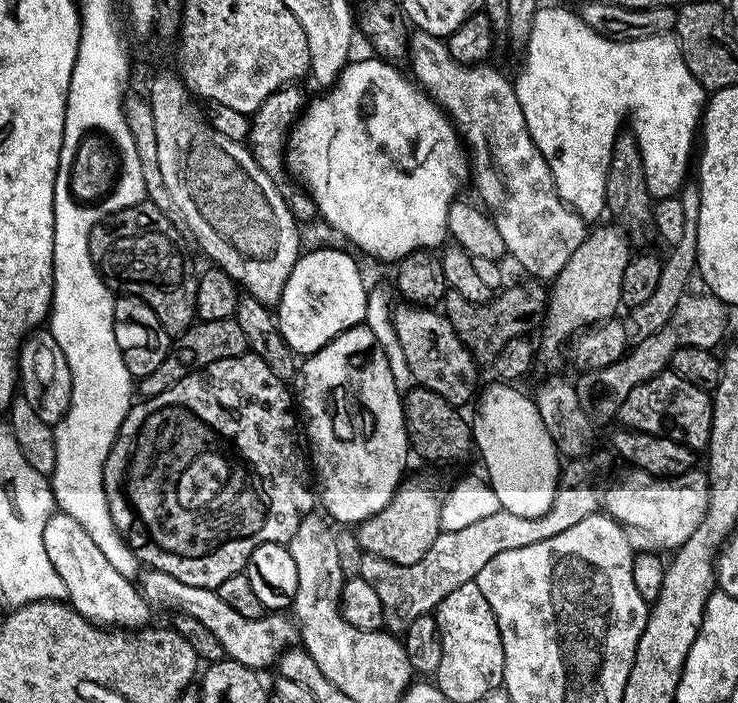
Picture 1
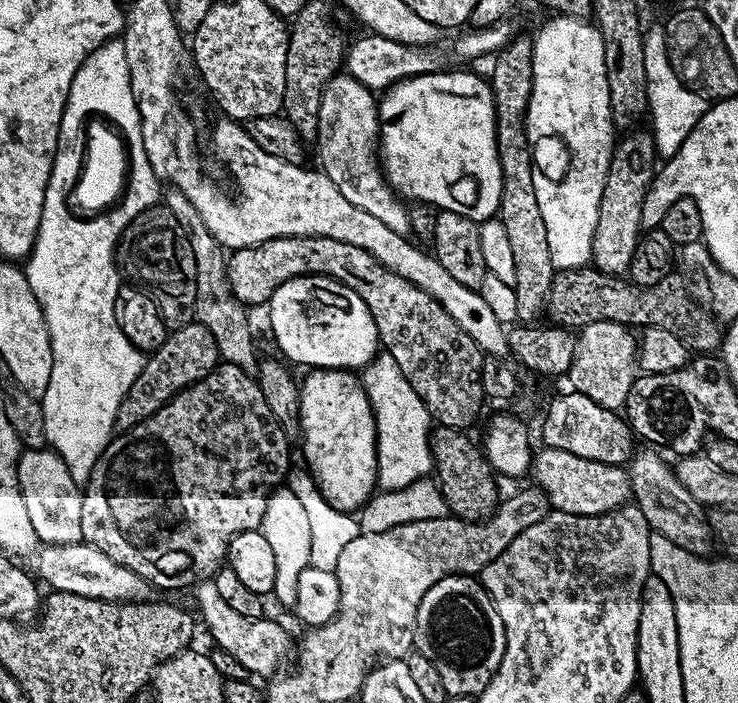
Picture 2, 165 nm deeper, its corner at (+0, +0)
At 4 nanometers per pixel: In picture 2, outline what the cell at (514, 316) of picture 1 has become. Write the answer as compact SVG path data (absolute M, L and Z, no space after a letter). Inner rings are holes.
M594 266L566 268L557 271L552 280L546 316L553 325L569 330L581 330L590 323L603 320L625 326L640 324L665 328L670 330L670 334L682 338L693 353L715 353L722 344L721 321L703 303L696 304L695 299L697 297L689 288L687 279L676 270L669 272L662 282L654 282L654 286L643 288L623 275L611 276Z

